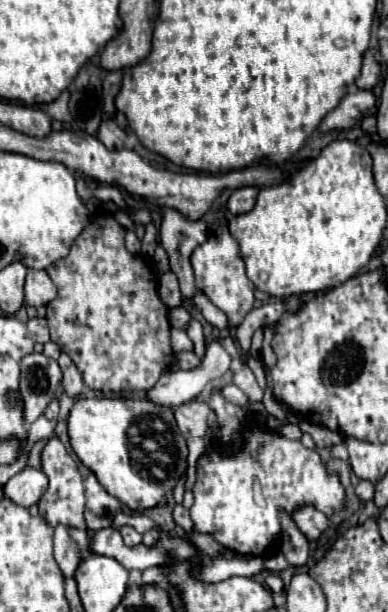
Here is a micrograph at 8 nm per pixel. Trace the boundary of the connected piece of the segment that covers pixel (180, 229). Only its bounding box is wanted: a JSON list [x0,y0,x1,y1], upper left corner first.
[161,209,207,299]

